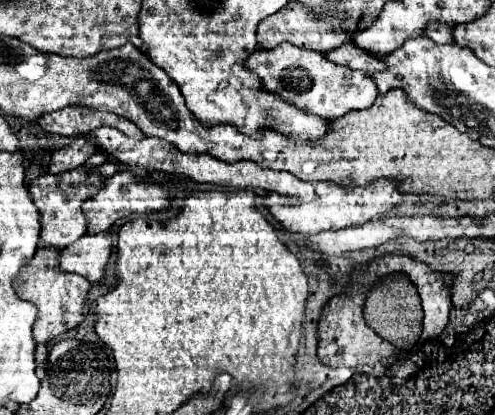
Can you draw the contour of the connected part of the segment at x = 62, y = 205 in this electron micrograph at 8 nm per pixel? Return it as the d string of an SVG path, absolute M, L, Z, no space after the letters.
M79 167L75 171L67 171L63 175L43 175L35 183L29 185L29 193L33 203L41 215L41 239L49 245L65 249L69 243L77 241L81 235L87 233L87 219L83 215L83 201L95 195L99 183L105 177L99 175L97 167Z

